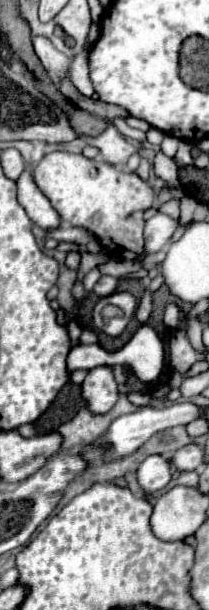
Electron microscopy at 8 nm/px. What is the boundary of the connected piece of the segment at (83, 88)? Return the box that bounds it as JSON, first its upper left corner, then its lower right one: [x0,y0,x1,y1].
[70,50,94,98]

